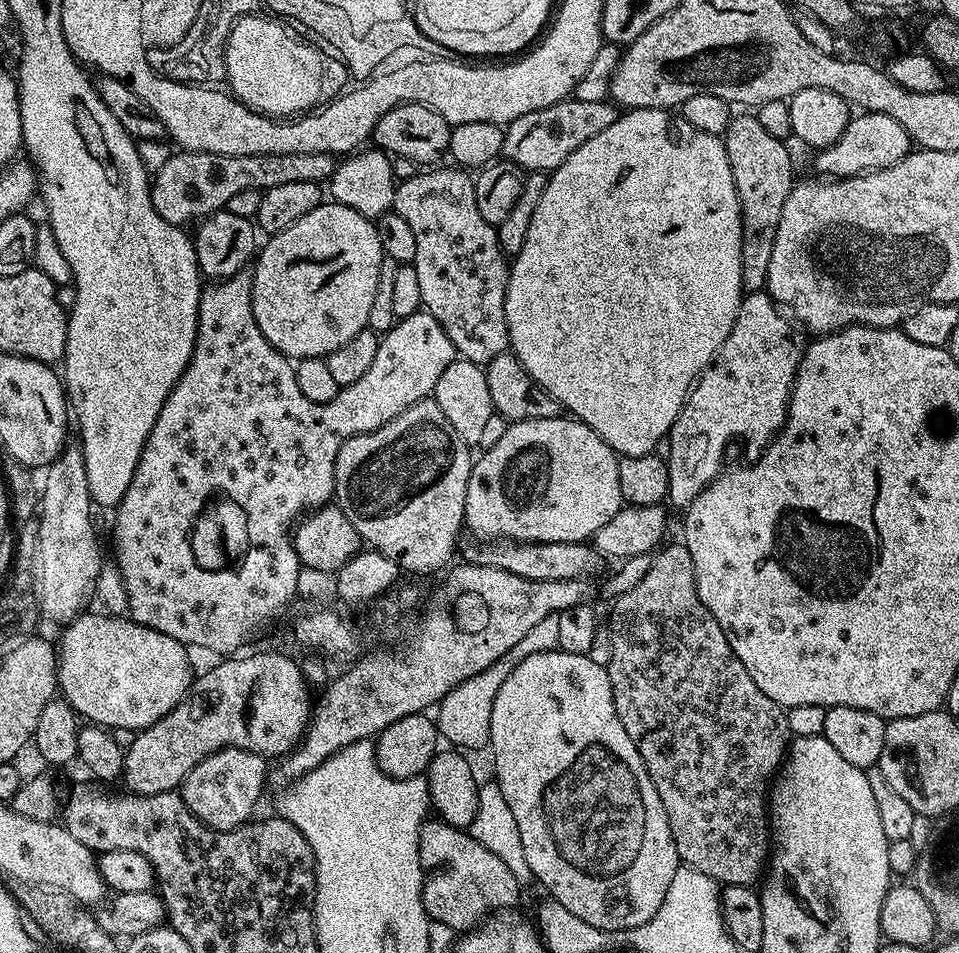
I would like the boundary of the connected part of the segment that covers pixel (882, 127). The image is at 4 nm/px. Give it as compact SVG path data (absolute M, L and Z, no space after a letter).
M860 112L849 119L846 130L828 148L815 153L817 173L828 178L859 176L865 172L876 172L886 166L894 166L903 156L913 151L912 139L902 130L899 122L886 114Z

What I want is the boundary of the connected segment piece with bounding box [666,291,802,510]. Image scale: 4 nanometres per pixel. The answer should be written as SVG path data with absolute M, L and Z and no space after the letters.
M767 291L749 292L740 301L740 309L735 320L732 321L732 329L730 334L724 338L722 346L716 351L716 356L709 363L708 367L701 371L696 377L696 382L689 392L686 402L682 406L682 410L678 414L678 418L674 422L674 426L668 431L666 437L666 449L668 448L668 456L666 455L666 463L668 466L668 498L667 503L673 504L677 510L687 508L690 502L694 502L694 498L698 498L698 494L702 494L702 490L706 485L711 484L722 471L720 463L724 460L724 451L728 448L731 440L741 440L744 443L744 452L748 455L749 461L757 460L764 453L765 448L772 443L777 432L784 426L784 420L788 417L788 400L792 397L792 383L796 381L796 371L800 365L800 357L802 355L801 345L796 345L796 336L792 333L793 321L778 307L775 300L768 295Z

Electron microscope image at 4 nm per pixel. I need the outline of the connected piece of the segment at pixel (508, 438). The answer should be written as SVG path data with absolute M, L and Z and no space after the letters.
M561 414L554 418L534 418L533 420L518 420L509 423L506 434L502 434L502 438L498 438L498 442L494 442L494 446L483 449L479 454L481 456L478 456L478 459L473 463L470 482L466 486L466 510L464 511L467 531L472 531L476 535L473 537L477 541L519 542L522 544L588 542L595 537L598 530L602 530L602 526L606 526L606 522L610 522L610 518L614 518L614 514L620 512L624 504L622 490L618 486L620 460L616 451L606 442L602 442L602 438L598 434L594 434L594 430L590 430L588 424L583 424L581 420L569 418L567 415Z

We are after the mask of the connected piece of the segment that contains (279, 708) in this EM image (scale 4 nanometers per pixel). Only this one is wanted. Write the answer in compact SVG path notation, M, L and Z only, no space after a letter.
M256 652L253 656L237 655L235 658L224 658L221 664L213 666L209 672L204 672L195 677L192 682L192 688L184 695L184 701L174 710L170 710L170 714L166 714L158 722L154 722L148 728L142 728L136 733L134 738L134 746L130 746L124 753L124 771L122 773L122 784L125 784L129 793L138 796L149 796L150 794L162 794L163 792L175 792L183 784L186 774L190 774L190 770L194 770L194 766L198 766L198 762L202 762L206 758L210 758L215 752L220 752L223 748L241 748L247 752L253 752L265 758L279 758L288 755L301 740L304 739L304 733L308 731L308 722L312 719L312 710L314 707L314 696L308 687L308 683L304 681L304 675L300 673L300 665L294 659L283 656L280 652Z

